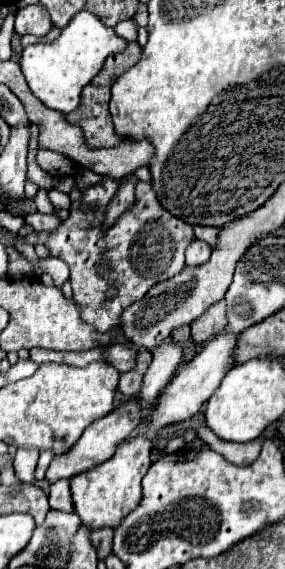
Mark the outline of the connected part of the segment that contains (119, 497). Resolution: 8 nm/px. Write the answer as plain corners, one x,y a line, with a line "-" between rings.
134,437
130,441
124,441
112,459
106,463
76,475
70,479
70,491
72,491
72,503
74,511
80,515
82,523
90,529
100,529
100,527
110,527
116,529
122,519
136,509
136,505
142,499
142,477
146,475
148,467
152,465
150,461
150,441
144,437

